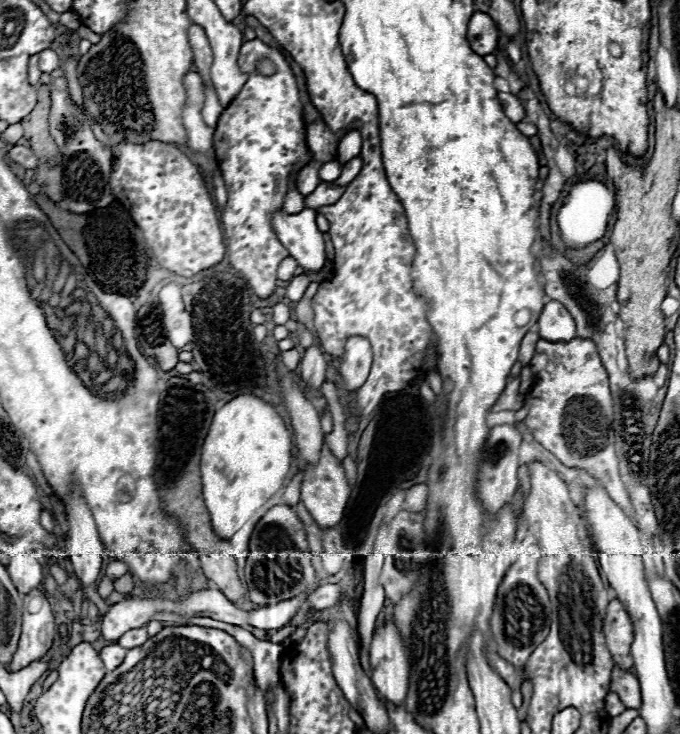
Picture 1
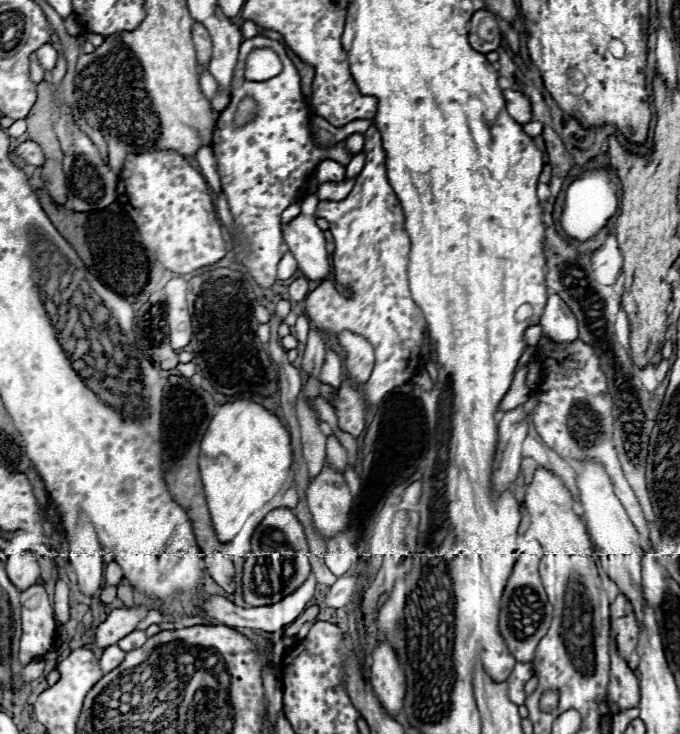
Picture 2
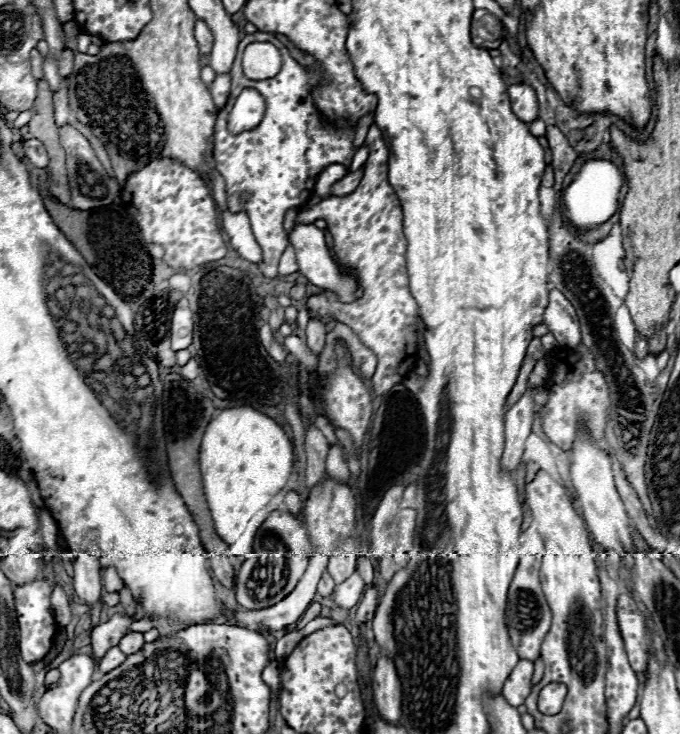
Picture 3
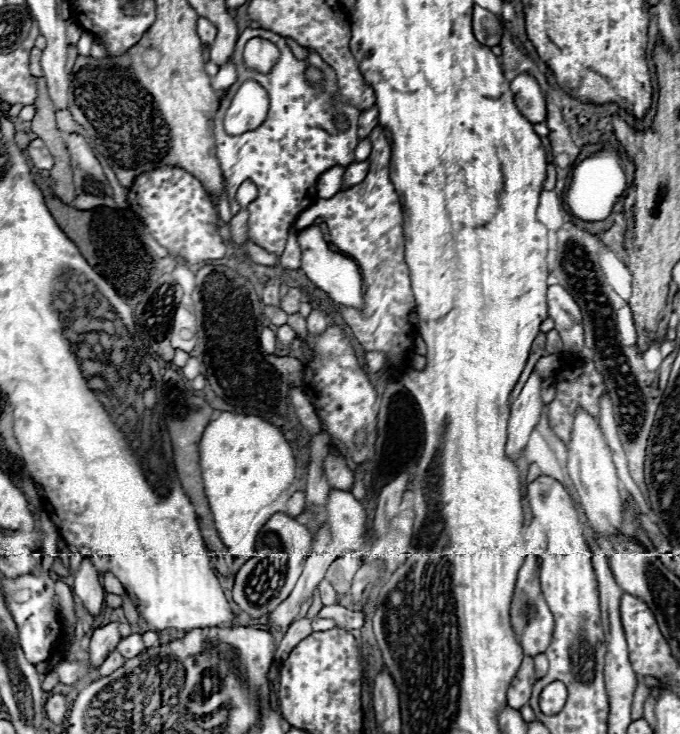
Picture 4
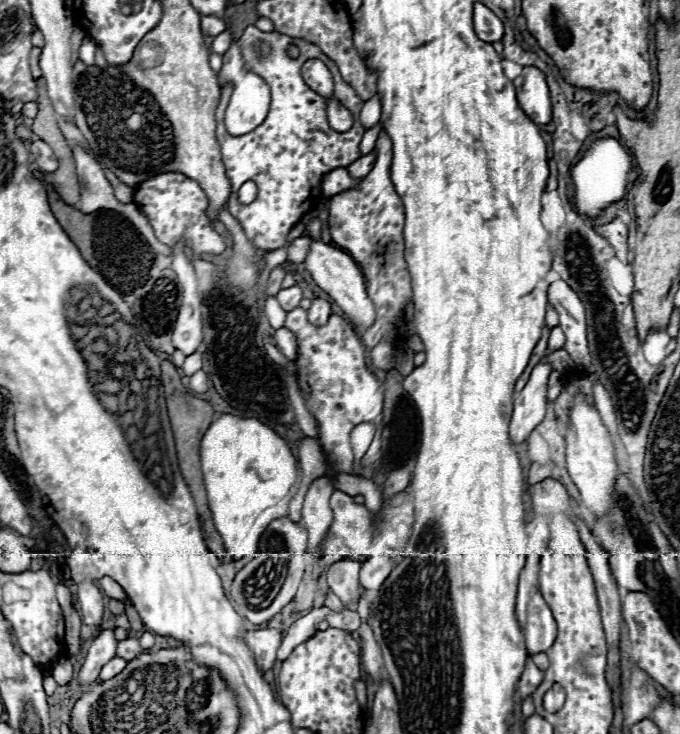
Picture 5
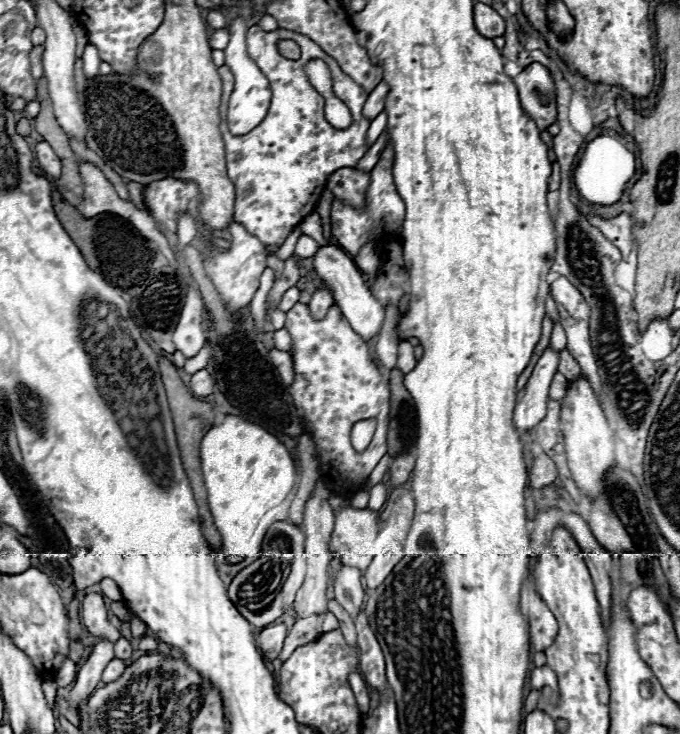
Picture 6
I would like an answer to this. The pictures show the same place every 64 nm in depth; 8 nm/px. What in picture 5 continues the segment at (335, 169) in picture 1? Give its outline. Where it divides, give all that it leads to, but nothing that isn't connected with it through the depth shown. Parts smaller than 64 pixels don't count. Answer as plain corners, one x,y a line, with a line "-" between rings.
336,168
336,170
330,170
328,174
324,174
324,178
322,178
322,196
332,198
332,196
336,196
344,190
356,188
358,184
360,184
360,180
350,178
346,168

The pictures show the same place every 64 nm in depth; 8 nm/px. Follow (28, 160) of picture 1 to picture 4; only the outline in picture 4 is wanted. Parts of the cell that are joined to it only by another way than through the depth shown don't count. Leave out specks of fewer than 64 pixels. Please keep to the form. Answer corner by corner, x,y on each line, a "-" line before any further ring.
32,140
30,144
28,144
28,148
26,148
26,156
32,160
32,164
36,166
36,168
42,168
42,170
50,170
52,166
54,166
54,160
52,160
52,156
50,156
50,152
48,152
48,148
44,146
44,142
42,140

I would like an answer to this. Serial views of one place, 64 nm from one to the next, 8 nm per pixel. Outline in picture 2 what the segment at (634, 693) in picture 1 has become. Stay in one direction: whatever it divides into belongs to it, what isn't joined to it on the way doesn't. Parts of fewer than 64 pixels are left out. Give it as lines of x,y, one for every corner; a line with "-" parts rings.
614,640
610,642
610,660
612,660
612,670
610,670
610,684
608,684
608,700
616,702
620,712
628,708
636,708
640,702
638,678
620,658

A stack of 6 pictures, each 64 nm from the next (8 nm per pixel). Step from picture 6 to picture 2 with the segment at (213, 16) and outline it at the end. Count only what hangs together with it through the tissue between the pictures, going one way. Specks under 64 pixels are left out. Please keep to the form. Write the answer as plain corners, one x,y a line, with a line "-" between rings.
198,22
192,26
192,40
194,40
194,46
196,46
198,64
208,66
208,62
212,58
212,42
210,42
210,36
208,36
206,28

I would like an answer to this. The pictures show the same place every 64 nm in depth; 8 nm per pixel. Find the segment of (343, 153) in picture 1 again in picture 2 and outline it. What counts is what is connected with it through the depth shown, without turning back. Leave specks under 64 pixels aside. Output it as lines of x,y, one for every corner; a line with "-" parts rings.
350,134
350,136
344,140
344,144
346,144
346,150
348,150
350,154
358,154
358,152
362,152
364,136
362,136
362,134

